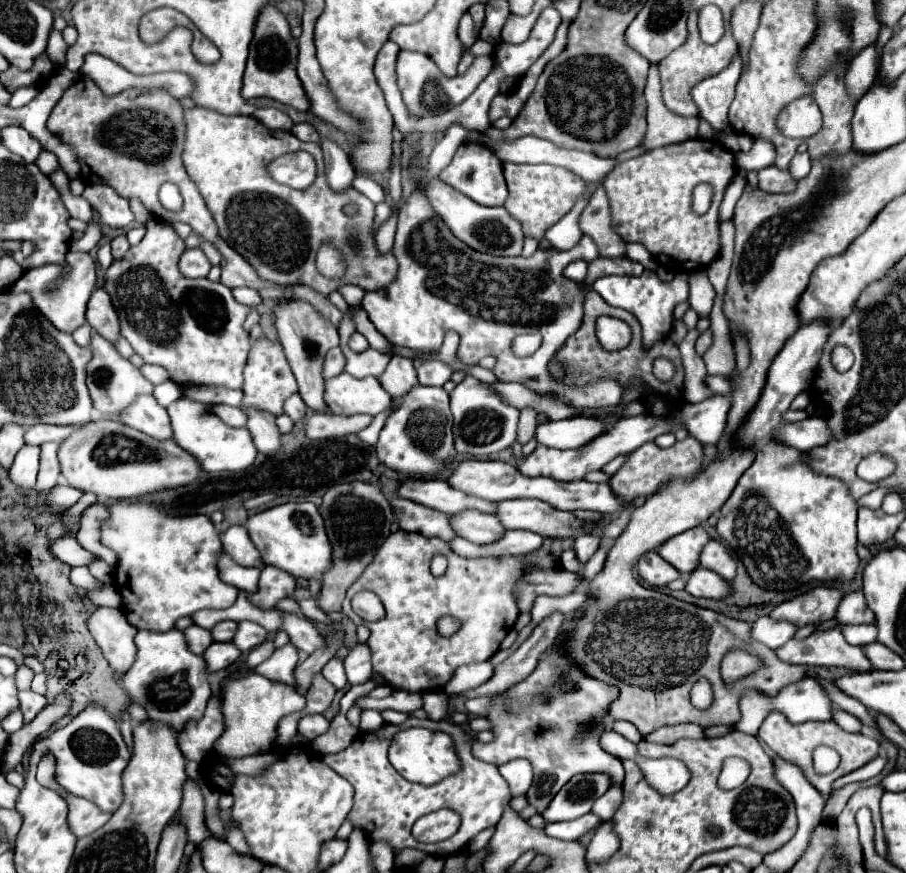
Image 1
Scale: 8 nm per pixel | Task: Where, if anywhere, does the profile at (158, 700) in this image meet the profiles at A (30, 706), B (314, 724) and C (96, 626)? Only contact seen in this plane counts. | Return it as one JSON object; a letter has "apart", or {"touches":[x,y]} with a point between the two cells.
{"A":"apart","B":"apart","C":{"touches":[135,655]}}

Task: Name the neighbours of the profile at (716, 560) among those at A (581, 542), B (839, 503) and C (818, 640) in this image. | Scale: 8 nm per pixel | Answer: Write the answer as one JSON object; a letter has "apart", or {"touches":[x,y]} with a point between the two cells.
{"A":"apart","B":{"touches":[730,549]},"C":"apart"}

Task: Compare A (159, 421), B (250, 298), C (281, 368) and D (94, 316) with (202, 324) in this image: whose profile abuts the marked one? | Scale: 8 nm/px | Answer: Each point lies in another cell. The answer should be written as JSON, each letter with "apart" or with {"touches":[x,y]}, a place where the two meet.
{"A":"apart","B":{"touches":[239,301]},"C":{"touches":[245,364]},"D":{"touches":[115,310]}}

